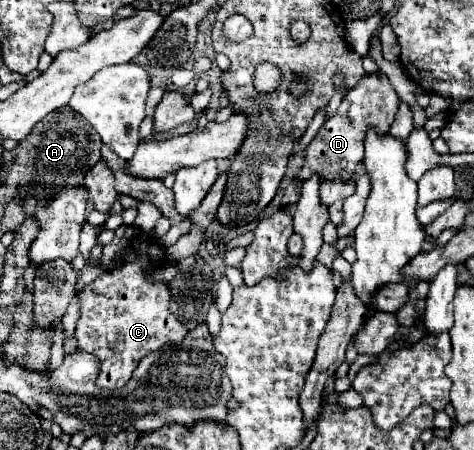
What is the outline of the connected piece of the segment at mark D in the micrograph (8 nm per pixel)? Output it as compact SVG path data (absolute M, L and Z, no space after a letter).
M378 72L372 76L364 76L360 84L354 86L344 96L336 114L326 118L324 126L308 144L300 178L308 180L310 176L318 174L320 180L342 180L342 182L352 180L352 176L356 174L356 166L364 158L364 136L368 128L374 128L380 136L384 136L394 122L398 106L400 106L400 98L384 74Z

